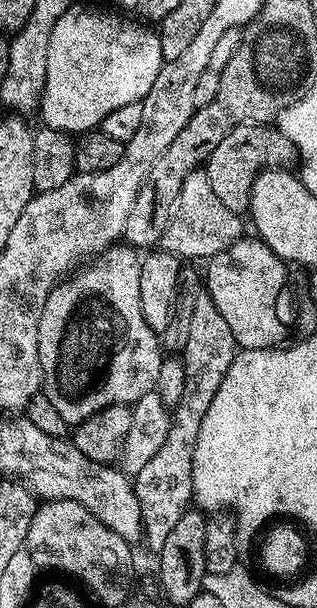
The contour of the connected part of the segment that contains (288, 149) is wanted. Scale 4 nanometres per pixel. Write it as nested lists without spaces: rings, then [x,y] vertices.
[[[240,123],[235,129],[215,145],[215,149],[209,155],[203,170],[207,177],[211,177],[211,185],[215,189],[215,194],[227,209],[238,213],[245,213],[249,210],[249,198],[251,189],[255,185],[255,177],[260,171],[269,169],[281,169],[289,162],[294,162],[295,148],[292,141],[286,135],[282,135],[280,130],[272,126],[259,123]]]

